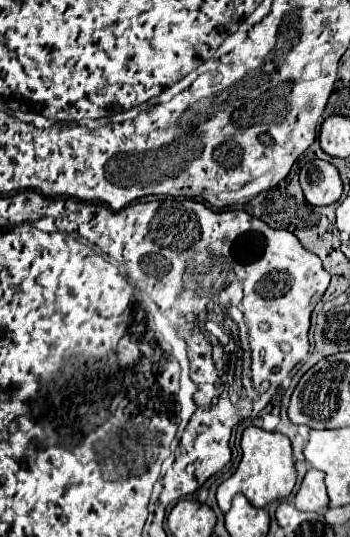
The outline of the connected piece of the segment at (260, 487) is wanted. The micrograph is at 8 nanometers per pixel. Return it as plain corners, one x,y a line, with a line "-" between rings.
249,427
243,433
241,449
243,449
243,459
237,471
227,481
223,481
217,489
217,505
223,513
229,511
235,493
243,493
255,507
265,507
271,501
285,499
293,491
297,471
295,471
293,447
289,437
285,437
283,433
269,433
259,427

